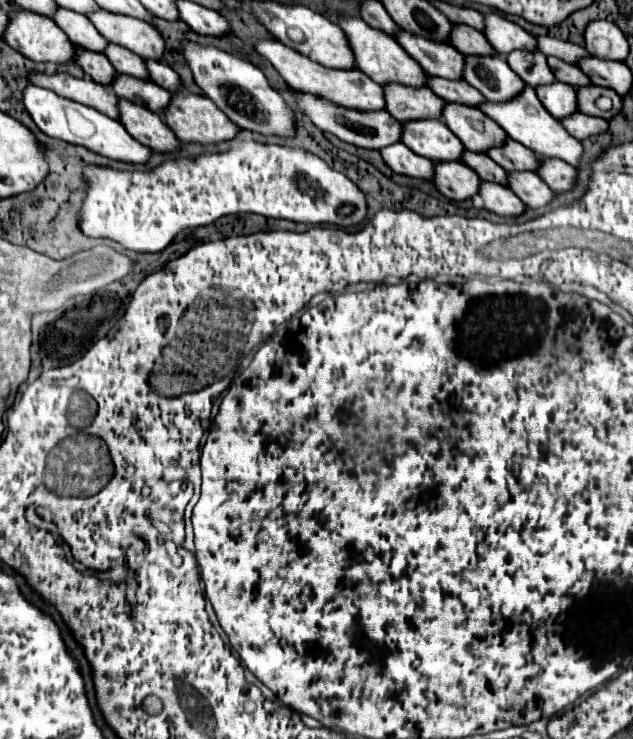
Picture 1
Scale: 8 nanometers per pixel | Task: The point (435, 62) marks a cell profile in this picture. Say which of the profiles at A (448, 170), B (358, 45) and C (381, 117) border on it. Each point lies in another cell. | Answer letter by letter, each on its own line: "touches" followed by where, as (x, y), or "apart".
A: apart
B: touches (411, 56)
C: apart

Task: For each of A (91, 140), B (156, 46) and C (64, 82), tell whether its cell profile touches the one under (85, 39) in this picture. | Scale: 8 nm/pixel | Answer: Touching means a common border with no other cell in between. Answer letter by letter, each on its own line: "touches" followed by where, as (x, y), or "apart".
A: apart
B: touches (97, 30)
C: apart

